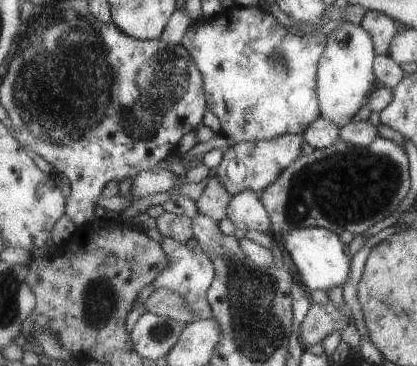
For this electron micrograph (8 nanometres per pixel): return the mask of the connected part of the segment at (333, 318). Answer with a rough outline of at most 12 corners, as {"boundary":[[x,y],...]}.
{"boundary":[[330,301],[311,303],[300,325],[308,349],[340,333],[348,311]]}

